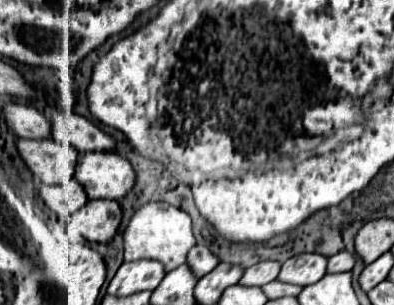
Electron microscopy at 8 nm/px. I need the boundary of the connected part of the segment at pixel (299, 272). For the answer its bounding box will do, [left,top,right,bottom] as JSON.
[280,254,326,286]

